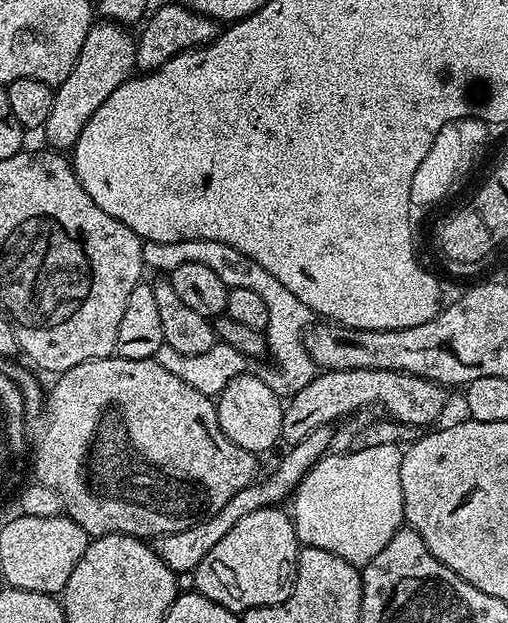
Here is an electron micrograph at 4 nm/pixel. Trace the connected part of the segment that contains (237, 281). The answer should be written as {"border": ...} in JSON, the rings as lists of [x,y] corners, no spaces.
{"border":[[[146,240],[142,246],[142,260],[148,268],[155,268],[169,274],[173,269],[183,264],[197,264],[209,267],[217,274],[221,282],[230,290],[243,288],[254,290],[265,303],[267,327],[263,330],[270,355],[285,360],[285,382],[275,382],[274,390],[280,398],[290,398],[301,388],[307,386],[319,373],[314,362],[306,353],[301,353],[301,339],[306,328],[310,325],[313,313],[299,299],[294,298],[289,290],[282,286],[277,278],[257,262],[253,262],[247,255],[241,254],[237,249],[216,240],[179,240],[177,243],[158,244],[155,240]]]}

